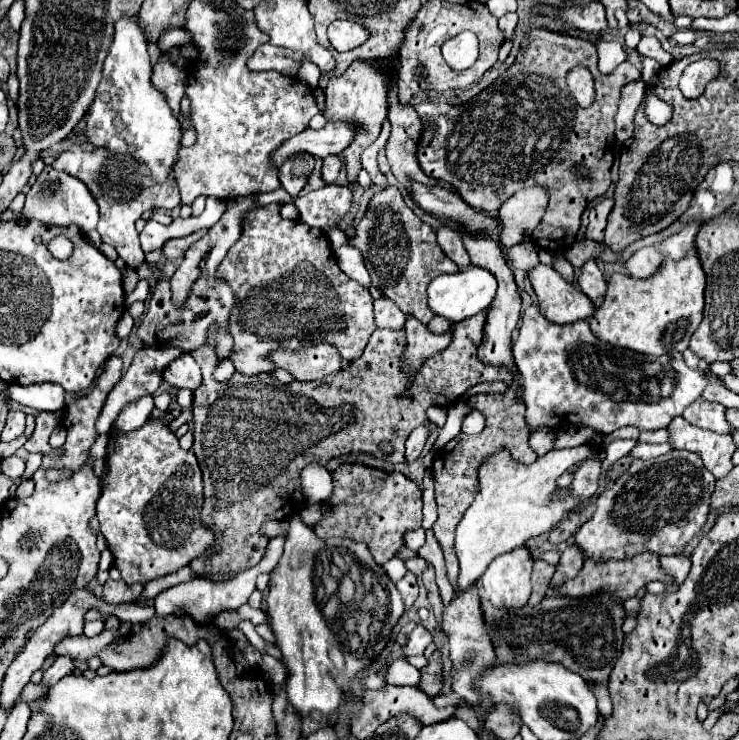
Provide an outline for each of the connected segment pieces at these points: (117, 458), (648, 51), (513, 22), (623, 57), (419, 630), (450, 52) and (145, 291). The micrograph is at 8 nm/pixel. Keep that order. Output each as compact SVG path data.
M149 417L143 427L135 431L109 433L107 467L101 477L101 497L97 501L97 519L107 547L115 557L115 567L121 571L125 583L147 583L161 575L173 573L191 563L211 545L211 531L201 525L203 485L197 457L179 447L179 439L163 419Z
M643 36L637 45L637 50L641 55L655 59L662 66L667 66L673 61L673 57L661 47L654 36Z
M516 12L508 13L499 19L498 25L505 35L505 41L511 40L514 30L518 24L518 20Z
M597 41L595 45L599 49L599 69L603 73L611 73L617 65L627 61L627 51L619 41Z
M417 625L409 637L409 643L403 647L403 653L405 655L423 655L429 643L433 643L433 635L429 633L429 629L423 625Z
M463 31L443 45L443 57L449 67L469 67L479 57L479 41L471 31Z
M141 279L141 281L137 283L135 291L127 295L125 303L127 303L127 307L129 307L133 301L145 301L147 297L149 297L149 281L147 281L147 279Z

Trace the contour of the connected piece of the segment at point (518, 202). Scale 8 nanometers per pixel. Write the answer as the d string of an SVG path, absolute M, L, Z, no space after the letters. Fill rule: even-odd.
M527 187L509 197L499 209L499 221L503 221L503 243L507 247L519 245L531 239L531 233L539 225L549 201L547 187Z

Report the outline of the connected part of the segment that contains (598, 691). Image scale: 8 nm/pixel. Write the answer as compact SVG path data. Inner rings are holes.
M591 683L591 689L597 697L597 704L600 714L608 717L612 712L612 701L608 692L608 688L600 683Z

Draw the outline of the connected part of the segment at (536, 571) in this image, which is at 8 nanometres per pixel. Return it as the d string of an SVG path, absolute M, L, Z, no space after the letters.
M535 559L533 563L533 577L531 577L531 583L533 583L533 593L531 593L531 599L529 599L529 605L537 605L545 599L547 591L549 591L549 583L553 579L553 573L555 573L555 565L543 561L543 559Z

